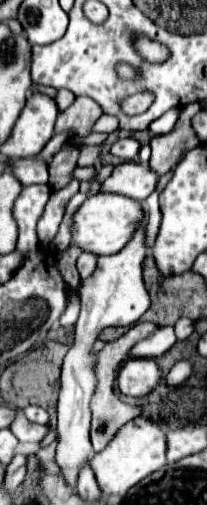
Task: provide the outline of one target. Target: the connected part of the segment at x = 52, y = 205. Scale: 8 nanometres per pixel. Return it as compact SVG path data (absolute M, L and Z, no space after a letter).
M73 179L67 187L59 189L59 191L53 191L47 205L45 205L45 211L37 223L37 235L39 235L39 241L41 243L51 243L57 229L59 229L59 223L63 219L63 213L65 213L65 205L69 203L69 199L79 191L79 181Z

